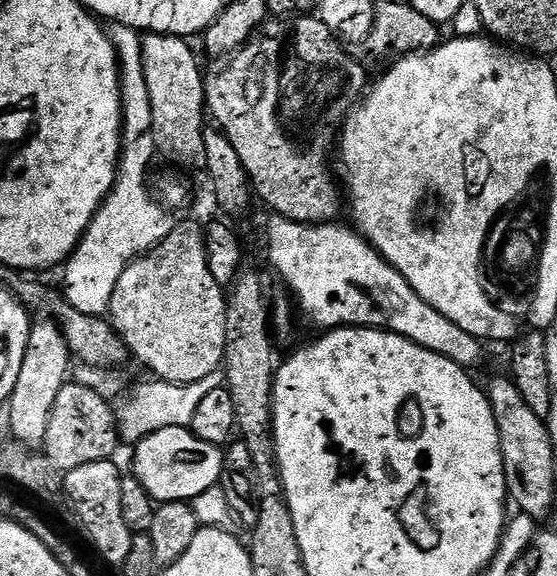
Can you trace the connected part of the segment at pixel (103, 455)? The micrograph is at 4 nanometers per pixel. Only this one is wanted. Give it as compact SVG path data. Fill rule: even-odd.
M77 382L63 384L60 394L56 394L56 402L52 406L40 448L44 453L44 459L50 462L59 474L76 470L76 466L88 466L88 462L111 459L115 455L113 452L117 450L118 444L120 445L120 429L116 423L115 411L106 403L108 402L105 397Z

